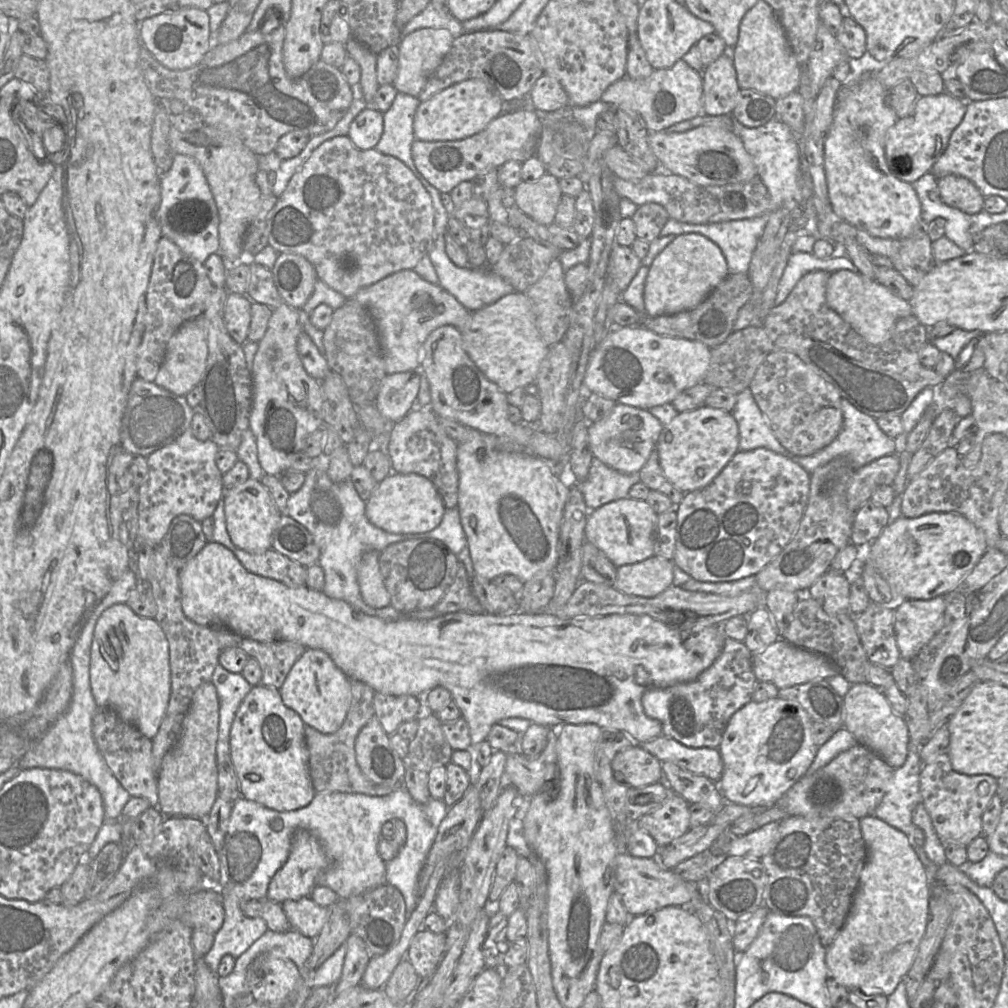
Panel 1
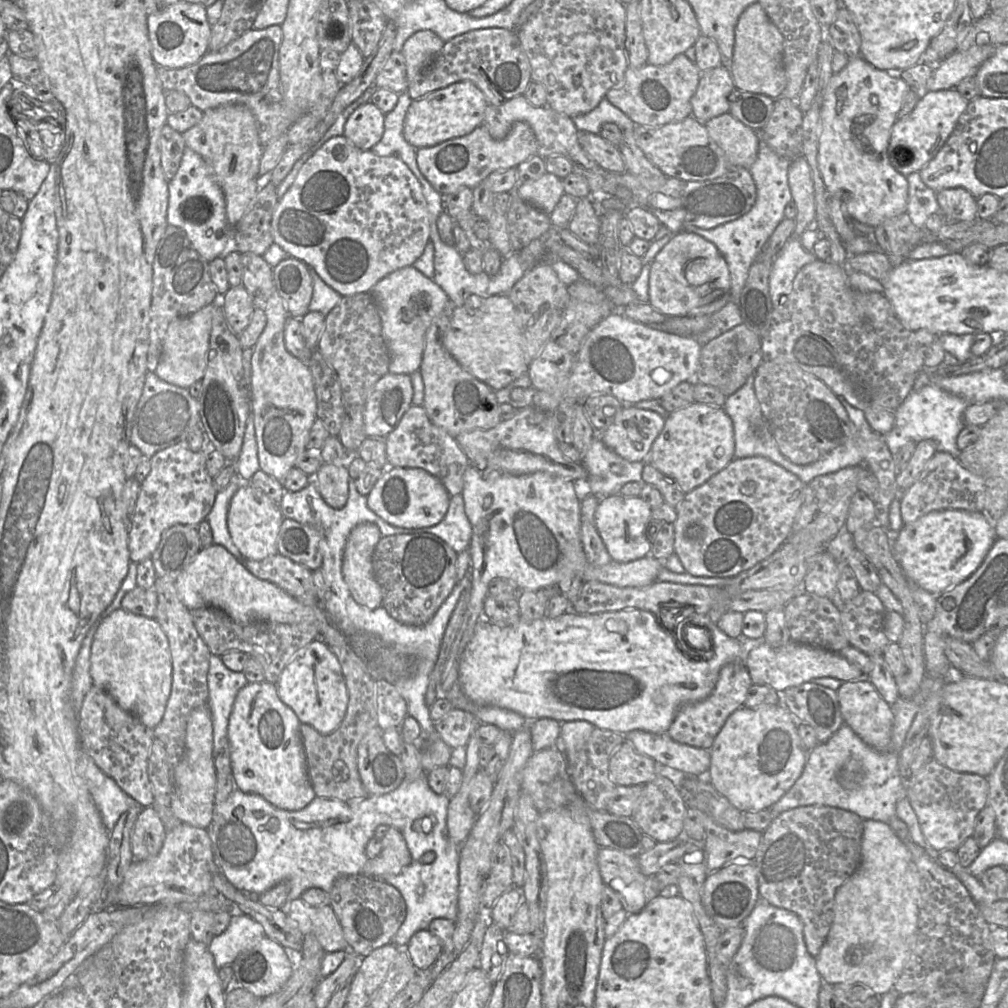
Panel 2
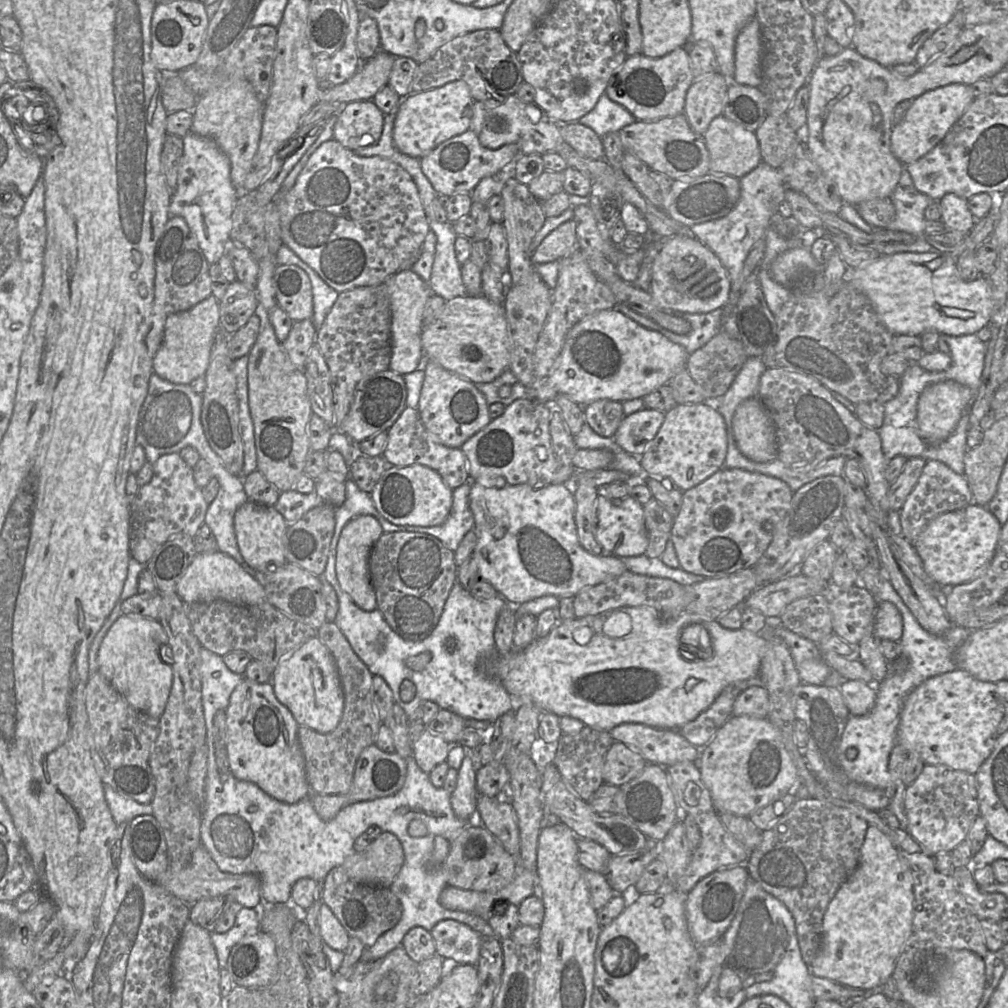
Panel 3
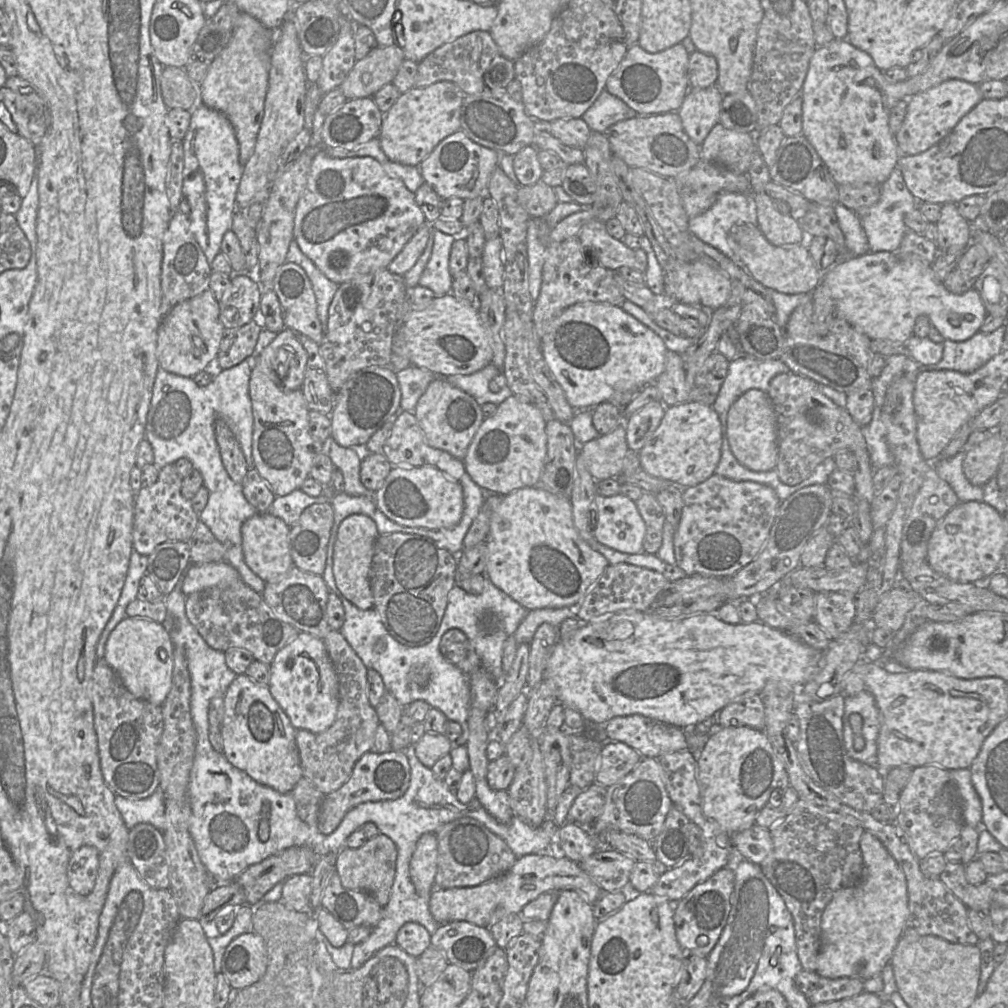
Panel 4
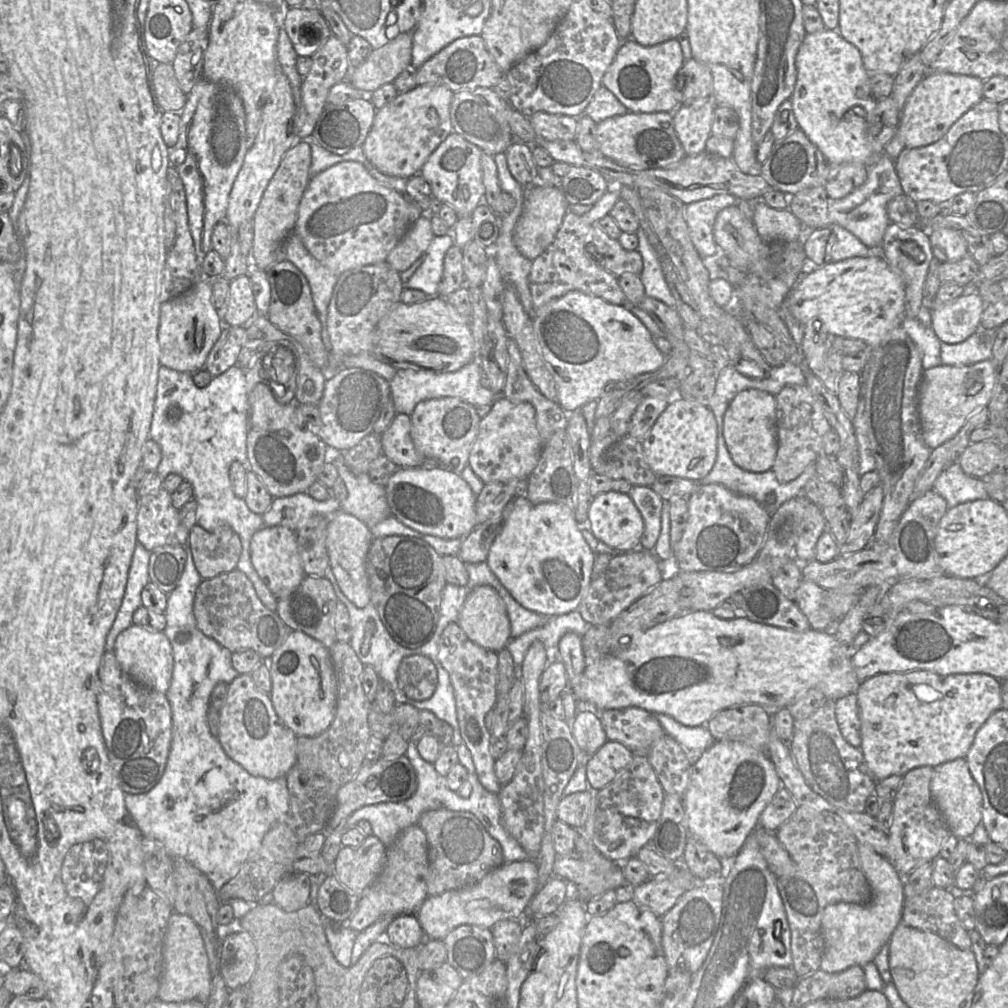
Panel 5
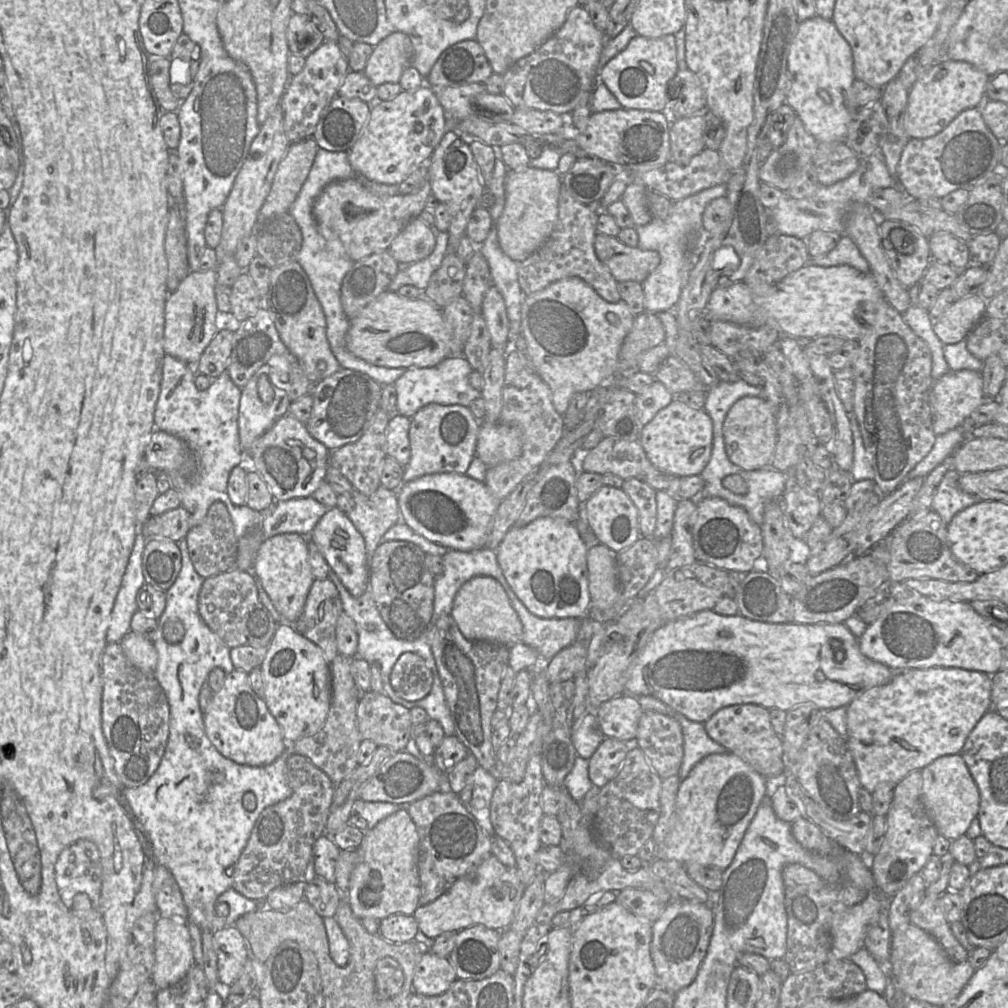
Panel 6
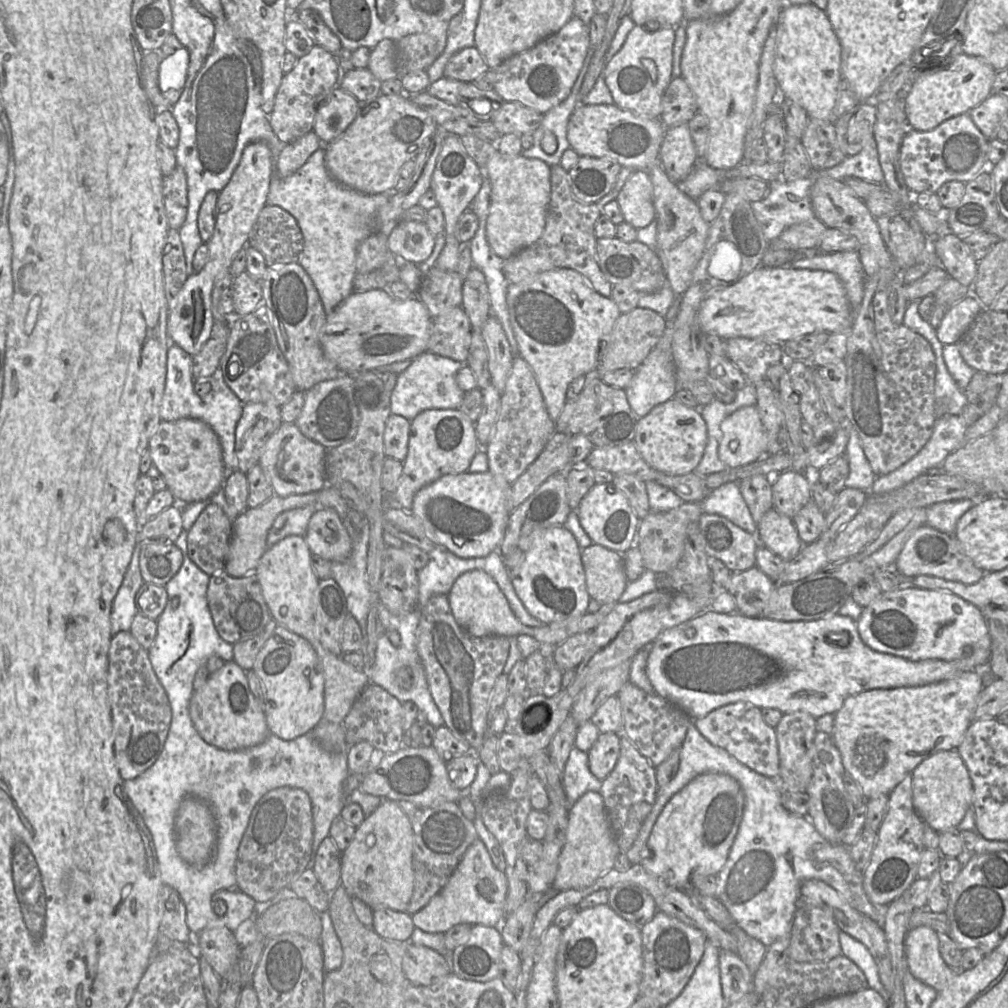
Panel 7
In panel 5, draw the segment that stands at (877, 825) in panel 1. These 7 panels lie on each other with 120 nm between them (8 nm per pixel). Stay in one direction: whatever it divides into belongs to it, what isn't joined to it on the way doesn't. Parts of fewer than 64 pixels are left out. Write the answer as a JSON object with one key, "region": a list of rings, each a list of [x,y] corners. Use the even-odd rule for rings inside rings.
{"region":[[[858,842],[857,847],[872,898],[869,904],[838,902],[824,908],[821,920],[824,948],[819,969],[828,973],[841,972],[851,966],[863,968],[873,961],[882,946],[889,944],[893,931],[902,921],[904,878],[869,845]]]}

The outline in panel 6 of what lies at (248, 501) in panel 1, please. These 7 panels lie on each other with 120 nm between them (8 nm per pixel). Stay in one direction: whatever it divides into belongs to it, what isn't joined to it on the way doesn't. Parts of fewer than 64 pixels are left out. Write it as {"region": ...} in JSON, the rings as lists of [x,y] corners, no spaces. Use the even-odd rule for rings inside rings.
{"region":[[[283,533],[265,539],[257,552],[254,570],[279,614],[286,622],[295,623],[303,612],[314,581],[309,565],[307,538],[298,533]]]}

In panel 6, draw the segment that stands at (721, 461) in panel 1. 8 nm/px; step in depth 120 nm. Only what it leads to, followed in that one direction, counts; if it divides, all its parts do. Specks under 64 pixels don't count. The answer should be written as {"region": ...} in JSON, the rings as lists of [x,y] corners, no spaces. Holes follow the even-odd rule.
{"region":[[[674,397],[668,406],[658,411],[657,414],[641,428],[639,442],[648,460],[661,472],[676,477],[700,475],[711,458],[713,423],[704,409],[691,408],[677,397]]]}

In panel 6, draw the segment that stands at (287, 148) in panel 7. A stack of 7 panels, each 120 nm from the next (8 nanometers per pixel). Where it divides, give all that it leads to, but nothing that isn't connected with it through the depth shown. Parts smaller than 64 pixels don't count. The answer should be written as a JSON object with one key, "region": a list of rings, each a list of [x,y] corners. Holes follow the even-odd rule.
{"region":[[[313,137],[290,143],[260,208],[258,222],[289,211],[310,172],[318,148]]]}

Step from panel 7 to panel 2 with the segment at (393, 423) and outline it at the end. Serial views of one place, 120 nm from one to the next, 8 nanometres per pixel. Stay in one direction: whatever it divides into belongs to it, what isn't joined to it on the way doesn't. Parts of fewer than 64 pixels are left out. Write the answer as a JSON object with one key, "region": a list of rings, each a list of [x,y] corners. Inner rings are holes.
{"region":[[[412,405],[406,411],[397,427],[385,438],[385,443],[389,465],[422,468],[438,478],[451,497],[462,492],[464,472],[470,461],[455,437],[430,421],[422,405]]]}

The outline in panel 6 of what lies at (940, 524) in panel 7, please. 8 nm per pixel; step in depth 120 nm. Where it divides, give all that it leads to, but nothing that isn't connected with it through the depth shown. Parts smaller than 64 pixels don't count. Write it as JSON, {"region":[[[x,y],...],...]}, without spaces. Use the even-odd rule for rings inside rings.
{"region":[[[955,469],[949,470],[932,499],[931,509],[946,524],[949,524],[953,517],[963,509],[981,501],[977,496],[966,493],[959,488],[958,479],[960,475]]]}

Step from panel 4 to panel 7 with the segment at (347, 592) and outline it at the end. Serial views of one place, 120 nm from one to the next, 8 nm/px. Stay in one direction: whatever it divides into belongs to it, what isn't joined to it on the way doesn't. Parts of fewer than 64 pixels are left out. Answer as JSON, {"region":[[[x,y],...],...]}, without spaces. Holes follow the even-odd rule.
{"region":[[[317,507],[310,517],[304,539],[311,554],[330,562],[344,562],[351,553],[352,541],[338,514]]]}

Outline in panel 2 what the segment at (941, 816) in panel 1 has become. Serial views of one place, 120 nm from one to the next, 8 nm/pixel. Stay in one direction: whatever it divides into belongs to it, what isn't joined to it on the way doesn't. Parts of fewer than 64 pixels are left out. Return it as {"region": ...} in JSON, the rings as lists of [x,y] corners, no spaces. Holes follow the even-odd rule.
{"region":[[[933,759],[907,781],[906,798],[917,816],[925,839],[936,853],[940,853],[943,850],[956,850],[967,838],[972,837],[976,818],[987,805],[988,791],[986,777],[953,771]]]}

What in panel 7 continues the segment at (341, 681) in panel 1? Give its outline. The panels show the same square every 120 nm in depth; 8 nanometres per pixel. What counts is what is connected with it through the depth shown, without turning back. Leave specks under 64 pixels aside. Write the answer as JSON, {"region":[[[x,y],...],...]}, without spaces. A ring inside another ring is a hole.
{"region":[[[277,625],[259,651],[252,670],[263,686],[263,710],[270,734],[284,741],[310,734],[323,718],[324,673],[309,642]]]}

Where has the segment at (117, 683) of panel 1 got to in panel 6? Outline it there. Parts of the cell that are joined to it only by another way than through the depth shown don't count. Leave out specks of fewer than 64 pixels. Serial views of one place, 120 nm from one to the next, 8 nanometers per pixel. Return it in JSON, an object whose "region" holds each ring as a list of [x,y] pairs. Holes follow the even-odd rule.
{"region":[[[129,631],[120,645],[129,662],[145,673],[154,674],[158,655],[152,640]]]}

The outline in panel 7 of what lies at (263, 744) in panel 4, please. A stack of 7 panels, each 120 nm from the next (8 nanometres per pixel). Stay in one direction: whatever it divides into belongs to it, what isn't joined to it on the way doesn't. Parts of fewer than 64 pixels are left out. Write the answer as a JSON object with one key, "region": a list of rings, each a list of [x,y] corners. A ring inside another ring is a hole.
{"region":[[[233,661],[210,674],[204,686],[193,693],[189,714],[193,726],[203,741],[226,751],[256,746],[270,734],[263,705],[252,695],[246,671]]]}

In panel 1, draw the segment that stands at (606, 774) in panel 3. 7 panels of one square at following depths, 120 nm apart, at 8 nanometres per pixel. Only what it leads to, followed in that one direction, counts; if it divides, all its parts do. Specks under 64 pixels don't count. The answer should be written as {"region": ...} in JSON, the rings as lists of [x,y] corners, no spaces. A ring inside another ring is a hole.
{"region":[[[639,744],[619,751],[611,767],[615,779],[631,788],[657,783],[663,777],[662,762]]]}

